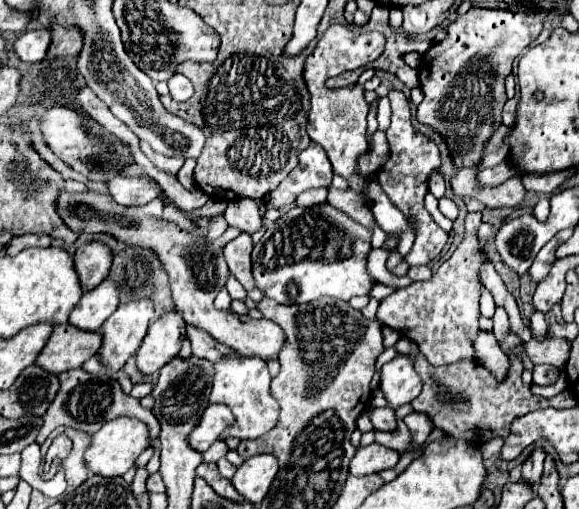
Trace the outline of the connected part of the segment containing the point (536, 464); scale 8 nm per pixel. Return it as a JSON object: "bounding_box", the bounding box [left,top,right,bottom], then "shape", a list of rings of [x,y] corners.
{"bounding_box":[522,448,546,484],"shape":[[[534,448],[532,450],[528,460],[522,464],[522,480],[524,482],[530,482],[530,484],[538,484],[540,482],[542,468],[544,468],[544,458],[546,458],[546,452],[542,448]]]}

